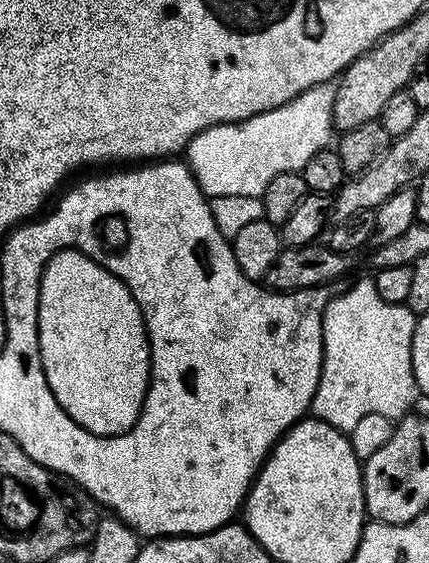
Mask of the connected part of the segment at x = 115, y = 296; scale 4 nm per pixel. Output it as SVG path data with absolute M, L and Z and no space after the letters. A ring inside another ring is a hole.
M69 246L61 247L39 275L38 349L45 380L57 404L82 429L97 436L129 432L142 412L150 384L150 342L139 304L124 282L90 256Z

